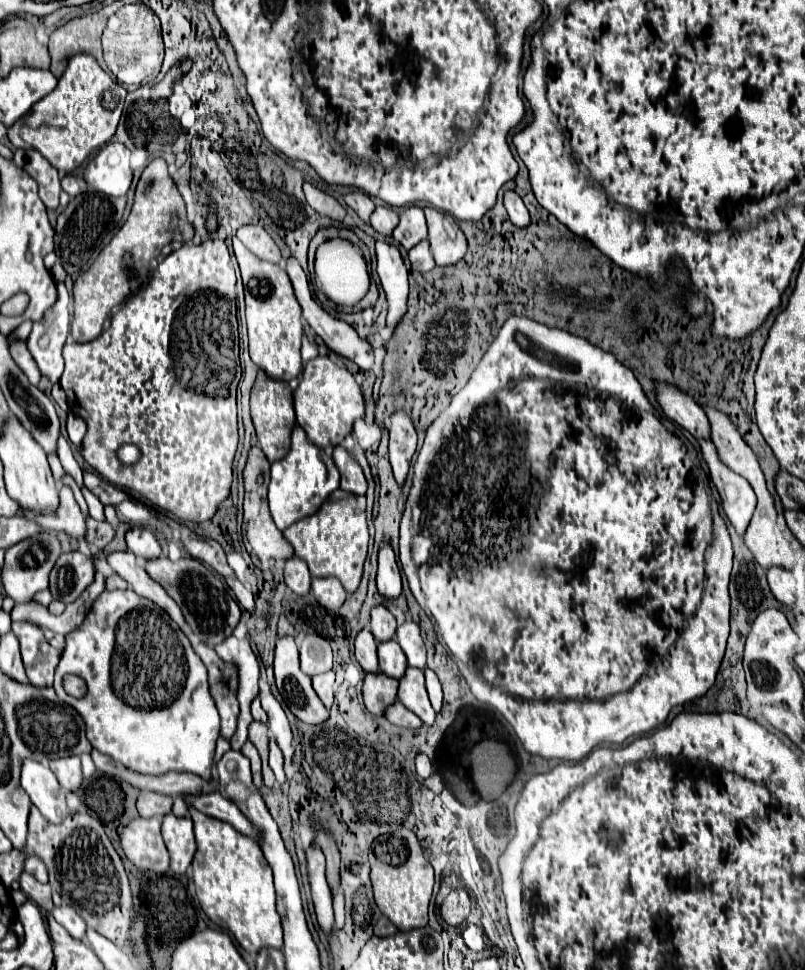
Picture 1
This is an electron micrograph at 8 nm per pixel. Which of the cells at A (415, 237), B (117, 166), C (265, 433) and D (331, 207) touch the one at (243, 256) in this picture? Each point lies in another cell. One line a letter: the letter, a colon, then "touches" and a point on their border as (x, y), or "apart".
A: apart
B: apart
C: touches (272, 377)
D: apart

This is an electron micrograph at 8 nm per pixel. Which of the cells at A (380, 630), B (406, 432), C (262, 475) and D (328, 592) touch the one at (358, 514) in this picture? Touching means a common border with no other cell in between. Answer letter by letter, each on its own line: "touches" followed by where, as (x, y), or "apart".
A: apart
B: apart
C: touches (288, 542)
D: touches (336, 579)

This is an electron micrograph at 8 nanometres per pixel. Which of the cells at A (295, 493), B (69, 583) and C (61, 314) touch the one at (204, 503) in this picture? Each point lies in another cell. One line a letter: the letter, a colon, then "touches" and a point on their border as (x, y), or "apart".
A: apart
B: apart
C: touches (63, 362)

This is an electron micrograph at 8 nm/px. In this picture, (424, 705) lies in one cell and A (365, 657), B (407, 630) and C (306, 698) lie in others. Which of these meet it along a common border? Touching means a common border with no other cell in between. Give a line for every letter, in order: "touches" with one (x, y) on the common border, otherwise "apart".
A: apart
B: touches (416, 667)
C: apart

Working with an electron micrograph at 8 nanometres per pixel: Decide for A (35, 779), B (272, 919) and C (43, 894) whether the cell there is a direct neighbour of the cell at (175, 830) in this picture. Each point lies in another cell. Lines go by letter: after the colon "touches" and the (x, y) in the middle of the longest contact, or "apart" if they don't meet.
A: apart
B: touches (195, 840)
C: apart

